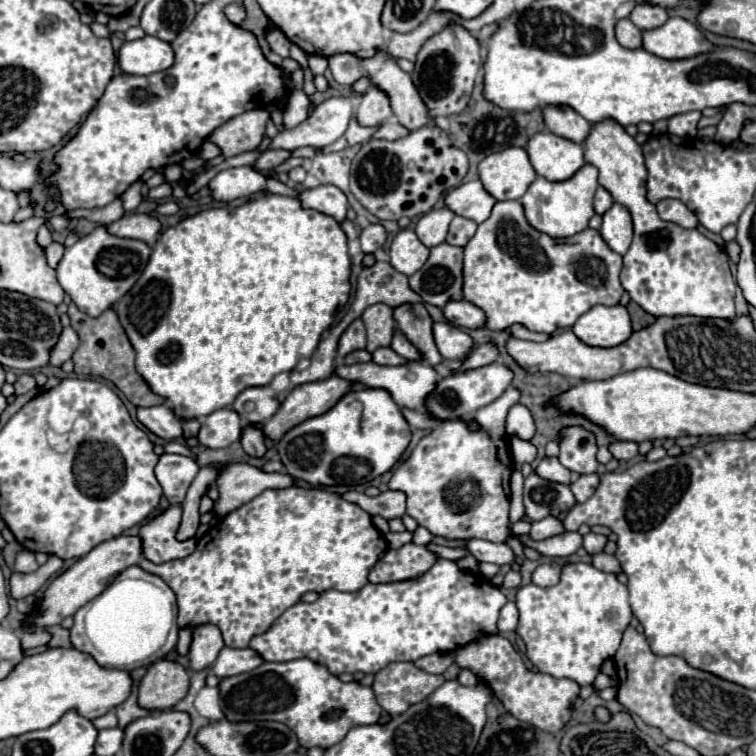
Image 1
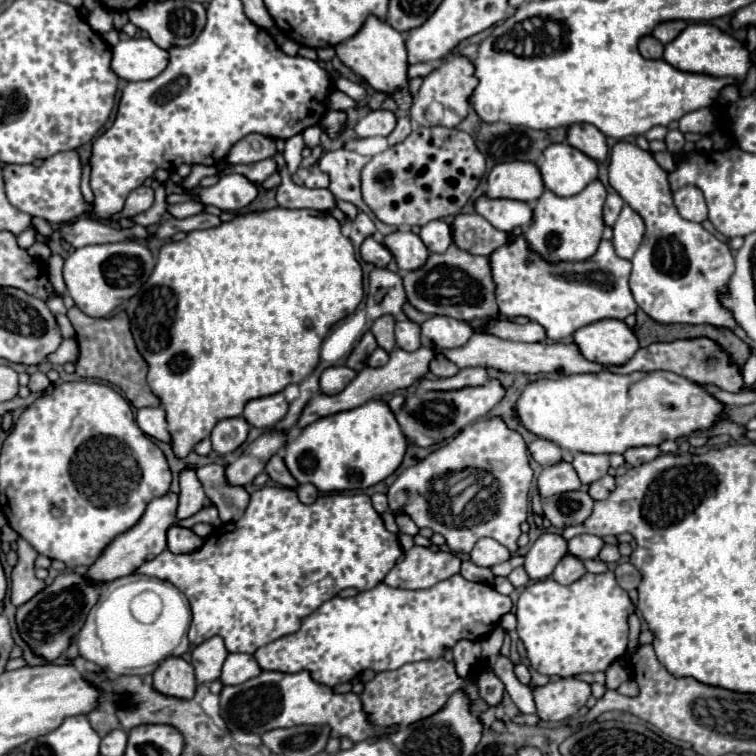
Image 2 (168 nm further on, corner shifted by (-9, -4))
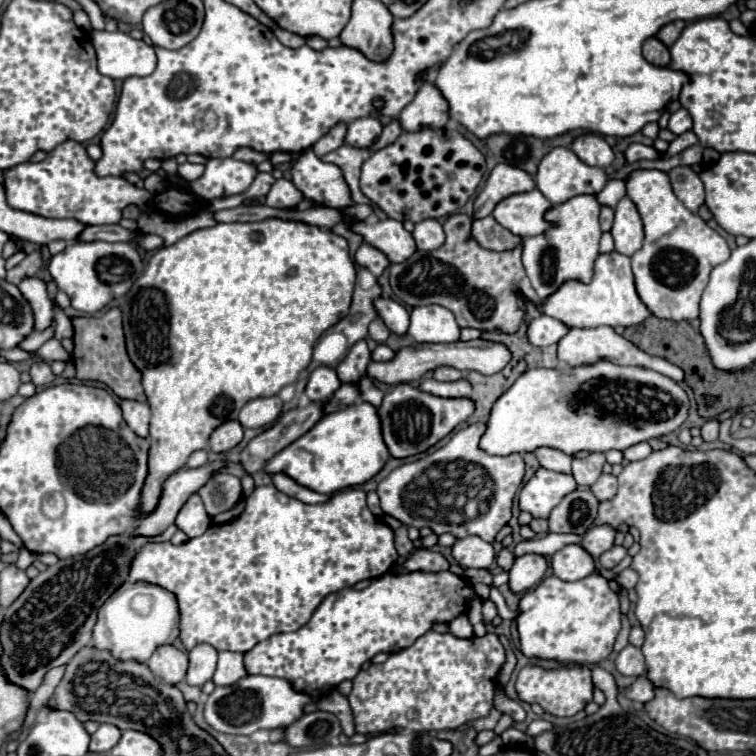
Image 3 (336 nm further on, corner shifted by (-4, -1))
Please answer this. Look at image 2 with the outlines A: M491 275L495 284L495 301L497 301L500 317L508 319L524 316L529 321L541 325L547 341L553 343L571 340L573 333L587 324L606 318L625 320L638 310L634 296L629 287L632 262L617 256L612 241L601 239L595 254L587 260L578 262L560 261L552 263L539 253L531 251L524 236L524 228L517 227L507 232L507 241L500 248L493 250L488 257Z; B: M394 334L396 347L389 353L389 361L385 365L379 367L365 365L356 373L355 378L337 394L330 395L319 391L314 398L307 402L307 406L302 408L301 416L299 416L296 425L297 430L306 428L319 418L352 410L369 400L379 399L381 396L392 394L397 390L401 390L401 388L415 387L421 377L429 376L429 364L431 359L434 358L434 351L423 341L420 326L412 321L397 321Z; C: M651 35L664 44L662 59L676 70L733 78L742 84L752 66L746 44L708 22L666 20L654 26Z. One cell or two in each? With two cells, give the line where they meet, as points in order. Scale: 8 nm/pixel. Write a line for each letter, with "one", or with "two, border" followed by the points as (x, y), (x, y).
A: one
B: two, border (425, 343), (413, 351), (406, 351), (396, 347)
C: two, border (689, 22), (675, 37), (664, 44)

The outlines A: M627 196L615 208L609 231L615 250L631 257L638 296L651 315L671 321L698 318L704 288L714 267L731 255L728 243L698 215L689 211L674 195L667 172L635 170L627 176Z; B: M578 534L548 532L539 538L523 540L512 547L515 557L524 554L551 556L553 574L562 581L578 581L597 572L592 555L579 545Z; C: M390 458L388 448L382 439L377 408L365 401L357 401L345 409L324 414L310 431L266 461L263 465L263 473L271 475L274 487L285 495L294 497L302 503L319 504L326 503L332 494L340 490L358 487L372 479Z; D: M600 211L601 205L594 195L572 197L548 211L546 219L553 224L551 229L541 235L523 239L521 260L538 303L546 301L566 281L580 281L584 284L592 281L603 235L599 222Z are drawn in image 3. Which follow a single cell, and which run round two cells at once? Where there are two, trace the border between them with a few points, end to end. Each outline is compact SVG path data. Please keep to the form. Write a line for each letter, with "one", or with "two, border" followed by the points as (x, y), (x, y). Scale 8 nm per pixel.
A: two, border (627, 195), (639, 212), (643, 231), (641, 247), (630, 256)
B: two, border (578, 544), (567, 544), (551, 556)
C: two, border (272, 476), (277, 472), (283, 472), (303, 486), (329, 496)
D: one

